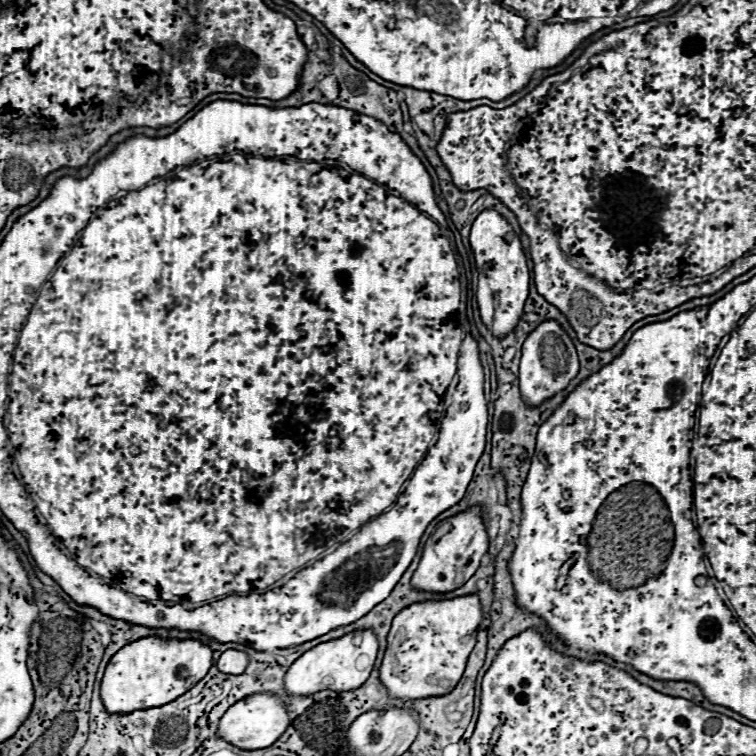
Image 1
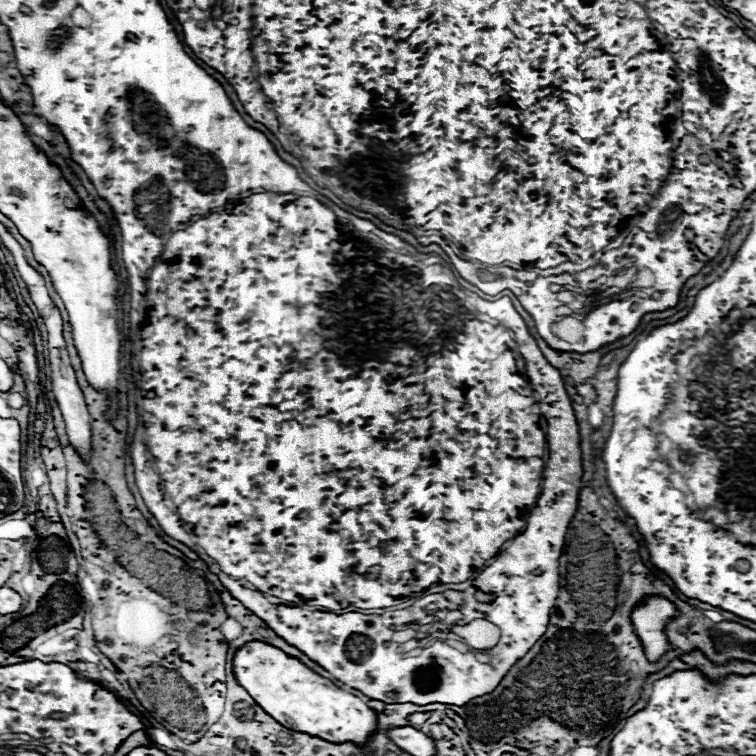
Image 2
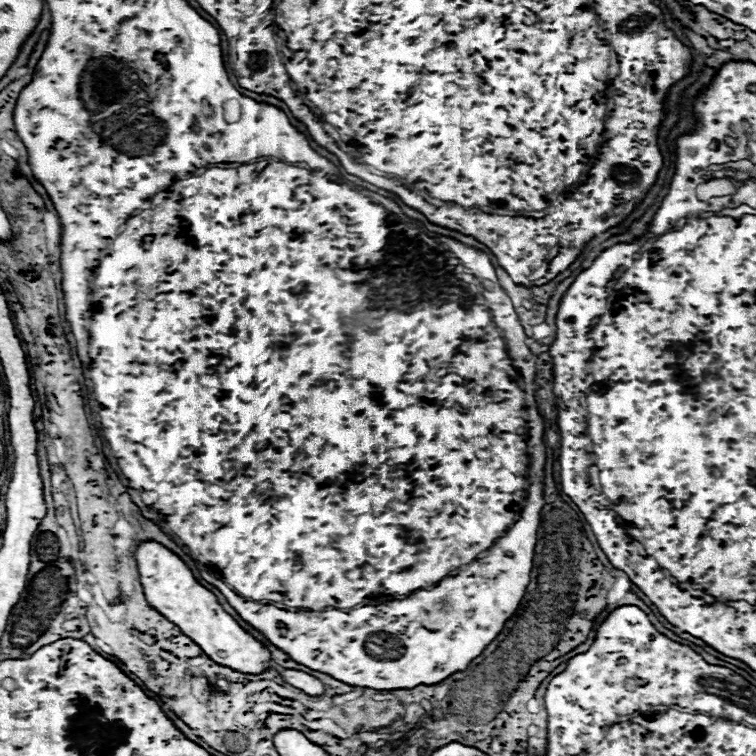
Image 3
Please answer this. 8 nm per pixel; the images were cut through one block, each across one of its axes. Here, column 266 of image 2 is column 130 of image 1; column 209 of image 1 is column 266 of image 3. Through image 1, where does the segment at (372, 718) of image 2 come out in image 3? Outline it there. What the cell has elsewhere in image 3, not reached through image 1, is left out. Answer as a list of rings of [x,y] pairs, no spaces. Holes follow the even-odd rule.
[[[144,542],[136,550],[136,562],[148,604],[192,638],[210,660],[220,666],[228,666],[230,670],[254,676],[272,668],[270,650],[240,628],[240,624],[220,606],[216,596],[194,578],[192,570],[174,552],[158,542]]]

